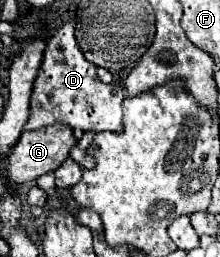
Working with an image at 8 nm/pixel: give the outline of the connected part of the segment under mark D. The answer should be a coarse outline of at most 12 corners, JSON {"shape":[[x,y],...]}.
{"shape":[[74,23],[48,41],[26,129],[122,131],[122,85],[104,85]]}

